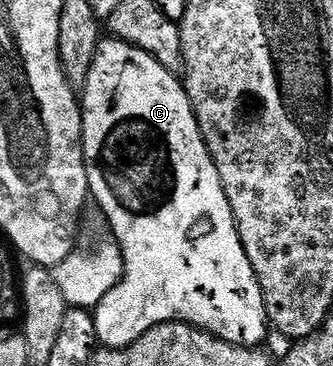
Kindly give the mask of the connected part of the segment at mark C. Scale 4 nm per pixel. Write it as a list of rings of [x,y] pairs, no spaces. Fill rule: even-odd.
[[[115,38],[101,39],[94,66],[90,66],[88,80],[82,89],[82,115],[84,118],[84,165],[88,175],[88,190],[95,205],[104,212],[112,237],[116,240],[118,255],[122,261],[122,275],[119,284],[113,284],[104,293],[101,300],[96,301],[94,317],[97,328],[97,341],[104,348],[128,348],[135,344],[139,336],[144,336],[149,330],[161,322],[183,322],[193,324],[195,328],[203,328],[211,332],[219,340],[231,344],[241,344],[244,348],[254,348],[263,345],[263,340],[270,333],[268,311],[262,298],[262,290],[258,278],[254,274],[254,266],[250,266],[250,258],[246,258],[246,250],[240,241],[236,229],[236,219],[230,210],[230,202],[226,198],[226,190],[222,186],[222,178],[216,169],[216,163],[208,153],[202,130],[196,121],[192,103],[188,97],[185,85],[180,84],[175,75],[167,72],[146,50],[135,48]]]

